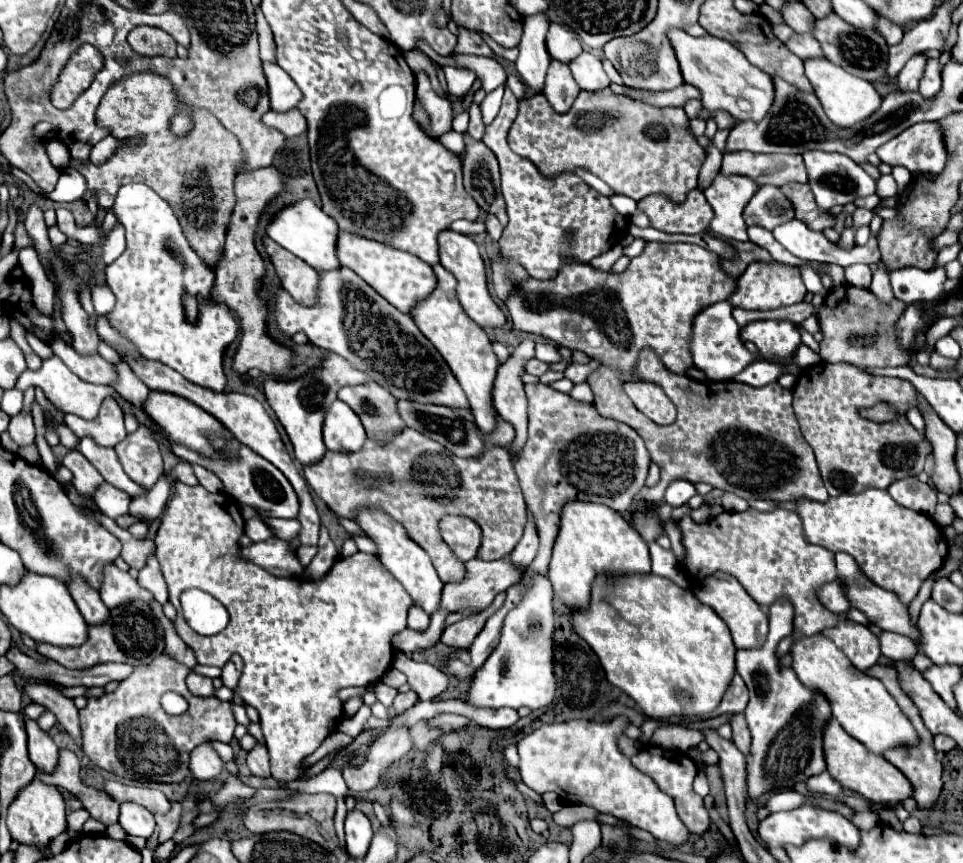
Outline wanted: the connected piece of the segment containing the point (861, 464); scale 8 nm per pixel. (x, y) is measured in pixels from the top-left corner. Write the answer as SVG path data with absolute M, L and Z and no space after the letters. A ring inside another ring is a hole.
M815 364L815 368L803 368L799 372L795 390L793 390L793 410L795 416L801 424L803 438L809 442L817 456L817 464L821 470L823 484L829 492L829 496L839 496L839 494L859 494L867 488L887 488L895 480L909 478L909 476L919 476L925 466L925 458L933 452L929 440L917 432L909 420L907 420L907 410L917 408L917 392L911 382L901 380L901 378L885 378L885 376L869 376L861 370L857 370L851 364ZM885 402L893 406L897 412L897 418L893 422L873 422L867 420L859 414L859 410L869 408L873 405Z

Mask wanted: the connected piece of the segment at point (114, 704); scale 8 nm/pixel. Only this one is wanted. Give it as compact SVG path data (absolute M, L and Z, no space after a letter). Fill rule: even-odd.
M161 654L159 658L155 658L149 666L139 666L135 668L135 672L123 680L119 684L119 688L111 694L103 694L101 698L89 698L87 706L83 710L79 710L79 718L81 718L81 730L83 730L83 752L89 756L91 762L95 762L95 766L113 772L121 778L131 778L137 782L183 782L189 774L189 754L195 746L207 742L207 740L217 740L217 742L225 742L229 744L233 740L233 730L235 730L235 718L231 712L231 704L229 702L219 702L217 698L209 696L209 698L199 698L193 696L187 686L185 686L185 678L187 678L187 666L177 662L173 656L169 654ZM173 690L177 694L181 694L183 698L187 698L189 702L189 710L181 716L169 716L159 700L161 696Z

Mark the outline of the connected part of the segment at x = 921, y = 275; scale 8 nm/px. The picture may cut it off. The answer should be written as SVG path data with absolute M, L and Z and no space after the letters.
M943 266L927 272L917 268L903 268L897 272L891 272L893 294L905 304L937 298L943 292L945 280L947 280L947 274Z

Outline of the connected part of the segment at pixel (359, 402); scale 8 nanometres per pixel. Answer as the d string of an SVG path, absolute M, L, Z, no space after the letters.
M367 382L365 386L345 386L337 396L355 410L367 434L375 434L377 438L385 436L387 442L391 432L405 428L403 420L399 420L399 414L395 412L395 398L375 382Z

